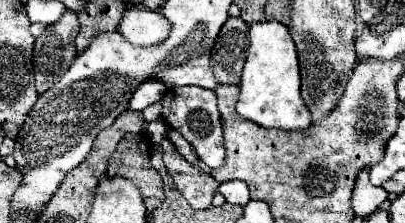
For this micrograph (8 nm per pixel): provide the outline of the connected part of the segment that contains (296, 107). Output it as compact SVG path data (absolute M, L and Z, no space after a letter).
M265 20L251 24L249 30L251 46L247 60L241 72L241 94L237 102L237 112L263 128L281 128L281 130L305 130L311 124L311 114L301 98L301 78L295 44L287 26L275 20Z

